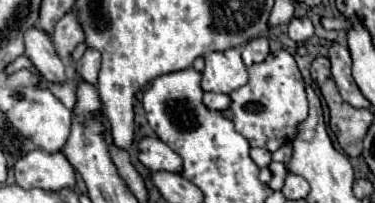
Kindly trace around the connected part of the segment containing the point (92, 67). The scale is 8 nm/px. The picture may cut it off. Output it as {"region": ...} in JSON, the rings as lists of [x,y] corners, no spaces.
{"region":[[[86,49],[86,53],[82,55],[80,61],[76,61],[76,71],[80,73],[80,77],[92,85],[96,85],[98,81],[98,71],[100,71],[100,51],[96,49]]]}

